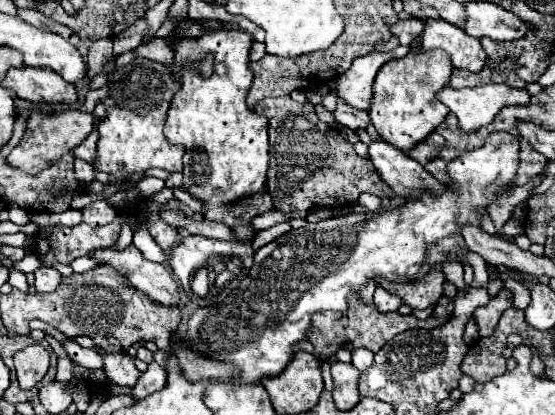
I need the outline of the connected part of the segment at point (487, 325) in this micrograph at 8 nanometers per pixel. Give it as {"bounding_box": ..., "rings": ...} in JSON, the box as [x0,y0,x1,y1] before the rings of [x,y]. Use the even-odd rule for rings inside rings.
{"bounding_box":[473,290,513,336],"rings":[[[501,290],[493,300],[489,300],[487,306],[481,306],[473,312],[473,320],[477,324],[479,336],[491,336],[501,314],[513,306],[513,294],[509,290]]]}

